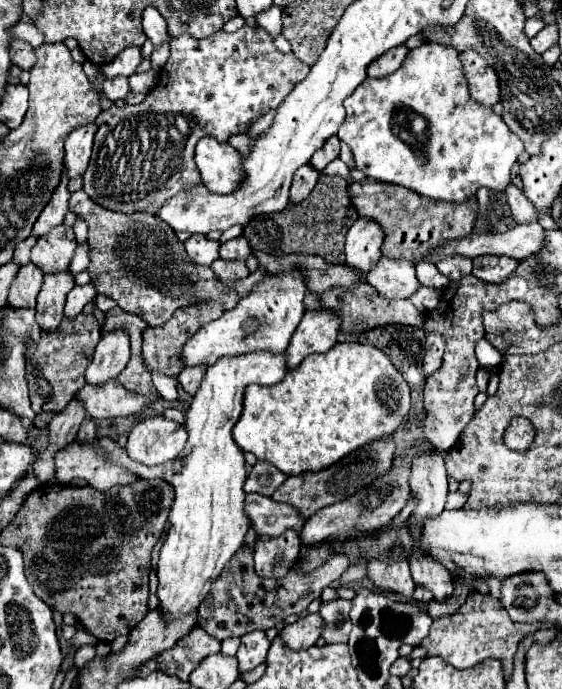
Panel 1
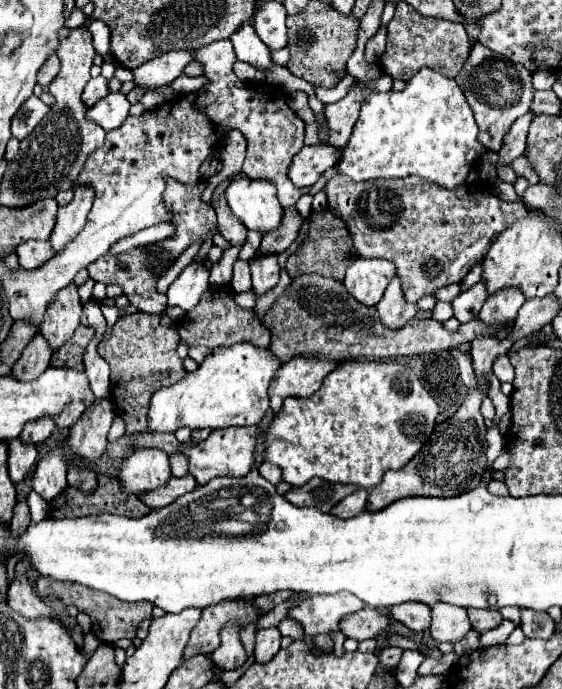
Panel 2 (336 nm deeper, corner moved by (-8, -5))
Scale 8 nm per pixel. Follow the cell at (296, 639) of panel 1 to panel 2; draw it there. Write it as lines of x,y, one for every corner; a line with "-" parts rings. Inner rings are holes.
364,607
358,613
346,615
340,623
340,631
356,641
378,637
386,629
388,629
388,617
372,607

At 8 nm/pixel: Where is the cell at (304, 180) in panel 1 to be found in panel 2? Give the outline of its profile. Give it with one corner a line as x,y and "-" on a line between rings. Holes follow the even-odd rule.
296,207
284,209
280,227
274,231
268,231
264,235
258,253
282,253
282,251
286,251
292,245
292,241
298,237
302,223
304,223
304,219
296,211

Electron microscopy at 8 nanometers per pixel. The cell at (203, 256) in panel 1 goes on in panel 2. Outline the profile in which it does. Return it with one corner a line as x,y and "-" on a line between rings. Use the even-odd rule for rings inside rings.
192,261
170,285
166,293
168,305
176,305
182,307
184,311
190,311
206,291
208,291
208,269
204,263

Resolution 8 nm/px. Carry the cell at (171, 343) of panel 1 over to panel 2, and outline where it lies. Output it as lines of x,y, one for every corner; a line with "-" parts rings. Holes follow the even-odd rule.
222,291
222,293
208,293
200,299
200,303
184,315
184,319
176,325
176,331
180,335
180,341
188,345
188,357
192,357
196,363
202,363
204,357
214,347
230,347
240,341
248,341
258,347
270,345
270,331
258,321
258,315
254,309
242,309
234,301
234,291

